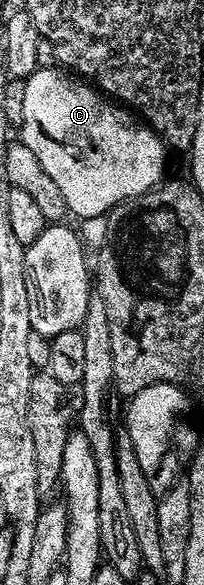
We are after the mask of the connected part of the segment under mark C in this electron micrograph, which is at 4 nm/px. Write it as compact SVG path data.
M39 67L24 78L24 82L20 144L31 147L35 159L39 159L39 167L43 167L43 171L55 179L59 191L63 191L65 208L70 214L74 213L77 217L105 215L116 205L140 199L147 190L162 184L166 176L167 146L154 129L150 129L144 120L138 119L128 108L106 99L92 84L57 67Z

